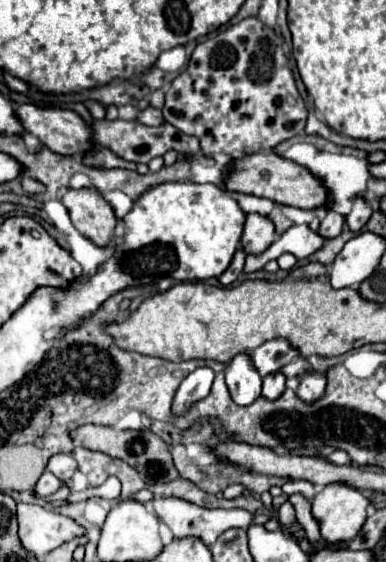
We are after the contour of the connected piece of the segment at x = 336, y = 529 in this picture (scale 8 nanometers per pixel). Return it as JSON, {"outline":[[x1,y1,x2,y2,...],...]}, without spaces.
{"outline":[[330,483,330,485,326,485,312,499,312,515,320,523,322,539,326,543,330,543,330,545,352,541,352,537,356,537,356,533,362,529,362,525,366,521,368,505,370,505,370,499,356,487,350,487,346,483]]}

